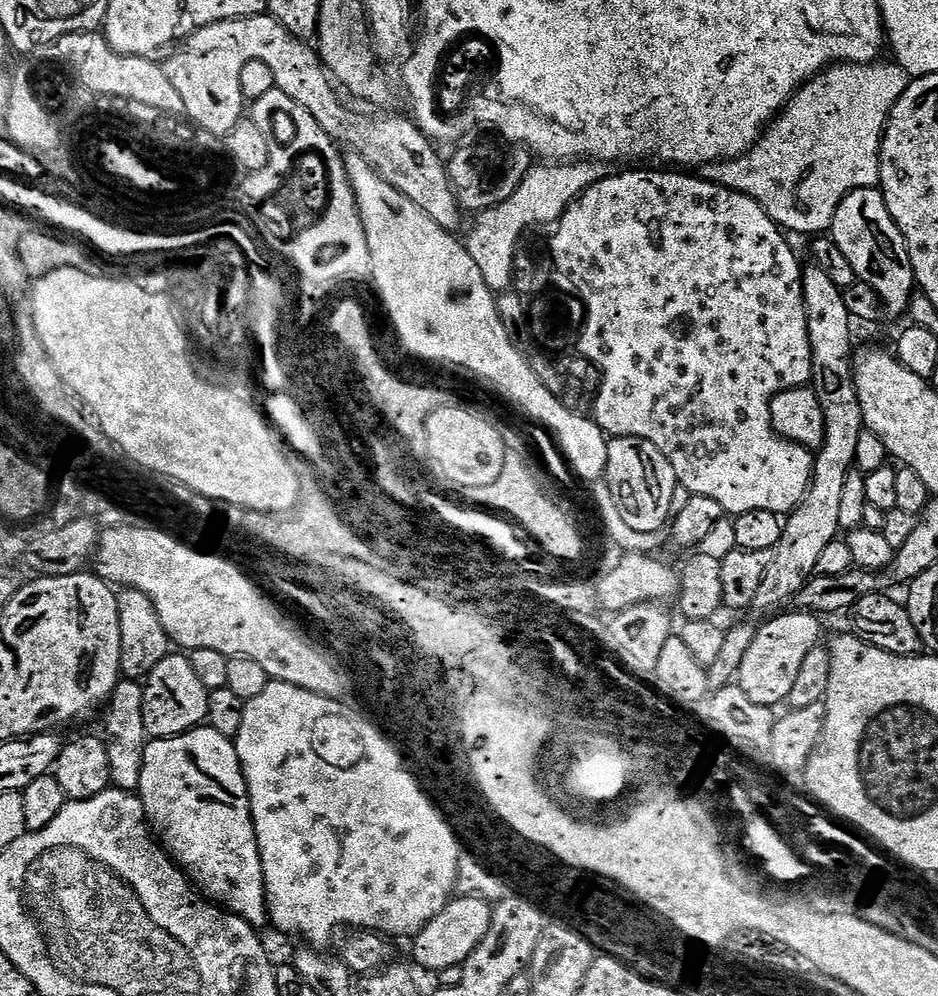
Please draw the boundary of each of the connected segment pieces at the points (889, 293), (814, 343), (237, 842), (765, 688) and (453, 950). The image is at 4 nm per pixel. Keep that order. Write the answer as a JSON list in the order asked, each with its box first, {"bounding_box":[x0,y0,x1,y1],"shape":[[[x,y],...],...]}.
[{"bounding_box":[830,187,917,317],"shape":[[[879,187],[859,188],[846,194],[832,219],[830,235],[838,250],[846,254],[850,266],[854,266],[857,281],[874,286],[880,295],[883,311],[887,315],[889,312],[892,316],[903,317],[913,292],[917,291],[916,275],[910,262],[906,238],[902,238]]]},{"bounding_box":[751,262,866,614],"shape":[[[812,262],[809,263],[809,268],[807,265],[802,271],[802,298],[806,302],[806,330],[810,334],[812,355],[810,387],[818,394],[818,402],[822,402],[822,415],[826,418],[826,438],[820,451],[814,456],[812,484],[808,493],[793,512],[787,513],[784,520],[782,538],[778,538],[778,546],[772,549],[770,566],[766,566],[766,575],[758,585],[758,594],[754,594],[751,606],[753,613],[772,614],[779,609],[776,608],[779,604],[784,604],[787,600],[788,603],[793,601],[802,586],[806,586],[806,582],[816,575],[822,549],[830,546],[830,542],[841,535],[838,517],[842,490],[846,486],[846,478],[854,470],[858,438],[866,430],[852,369],[854,321],[850,310],[846,310],[844,293],[838,286],[834,286],[826,270]]]},{"bounding_box":[138,726,269,929],"shape":[[[207,726],[192,728],[181,736],[152,740],[144,749],[138,795],[152,831],[174,857],[176,864],[187,873],[193,885],[208,900],[234,915],[240,915],[255,929],[263,929],[263,924],[269,923],[268,897],[264,895],[264,871],[254,834],[248,787],[235,743]]]},{"bounding_box":[738,610,821,709],"shape":[[[803,610],[791,611],[785,616],[773,615],[769,624],[761,623],[756,629],[754,642],[750,642],[750,650],[746,650],[746,658],[742,658],[738,685],[749,696],[750,702],[758,702],[758,706],[775,709],[776,704],[783,705],[806,654],[810,654],[810,650],[821,643],[821,617]]]},{"bounding_box":[412,895,492,972],"shape":[[[461,895],[450,900],[426,927],[413,937],[412,954],[415,962],[433,972],[448,969],[450,966],[463,965],[478,942],[486,936],[492,917],[491,903],[478,895]]]}]

